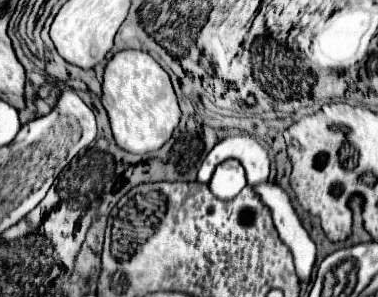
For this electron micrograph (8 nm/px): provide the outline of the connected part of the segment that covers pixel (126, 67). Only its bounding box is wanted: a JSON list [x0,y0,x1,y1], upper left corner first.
[102,50,180,154]

